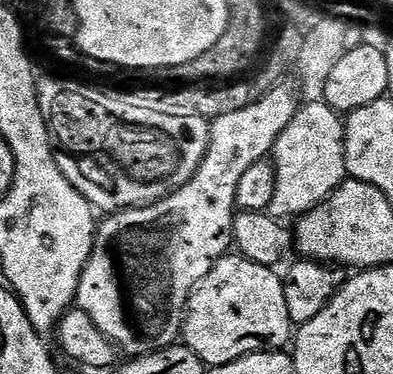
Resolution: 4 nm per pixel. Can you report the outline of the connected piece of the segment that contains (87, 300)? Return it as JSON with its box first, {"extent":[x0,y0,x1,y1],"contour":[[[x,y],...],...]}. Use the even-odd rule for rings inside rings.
{"extent":[76,85,302,357],"contour":[[[272,85],[264,96],[253,98],[251,103],[246,105],[246,109],[234,109],[234,113],[226,113],[222,117],[211,120],[208,129],[208,148],[202,157],[202,165],[198,165],[198,169],[194,173],[194,177],[190,181],[186,181],[186,185],[182,185],[182,189],[178,189],[172,195],[167,195],[165,199],[159,199],[156,203],[148,203],[144,207],[130,207],[127,211],[117,211],[109,214],[108,219],[99,224],[96,229],[96,240],[92,246],[90,257],[86,261],[86,269],[80,278],[78,285],[78,293],[76,294],[76,303],[79,310],[90,313],[90,321],[94,321],[94,325],[98,325],[98,329],[102,331],[113,345],[116,346],[117,352],[123,353],[125,356],[135,357],[137,355],[149,355],[155,351],[161,351],[167,347],[173,346],[181,338],[184,330],[184,313],[188,309],[188,299],[194,293],[194,289],[204,280],[206,273],[210,273],[210,269],[214,269],[216,262],[229,254],[230,248],[233,246],[233,229],[232,223],[235,221],[238,208],[236,205],[236,194],[238,193],[238,181],[242,181],[246,169],[250,169],[250,165],[265,162],[273,154],[273,147],[278,141],[278,137],[282,136],[282,131],[286,129],[290,121],[293,121],[295,115],[299,113],[302,106],[301,96],[298,94],[297,88],[292,87],[276,87],[280,85]]]}

